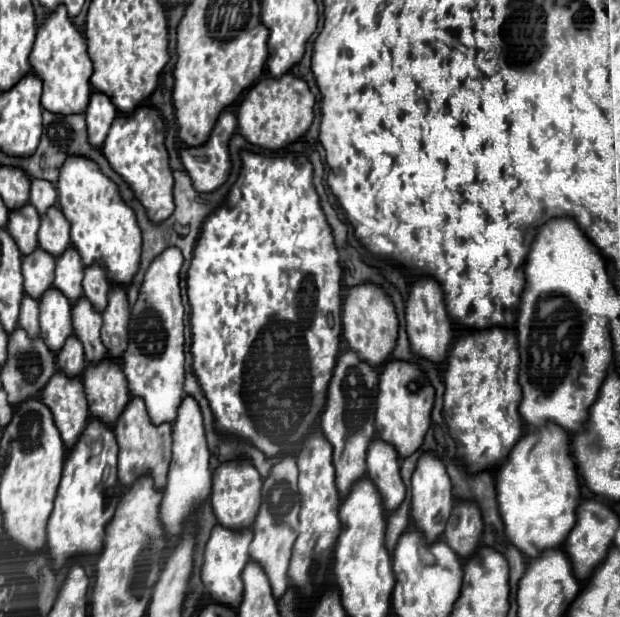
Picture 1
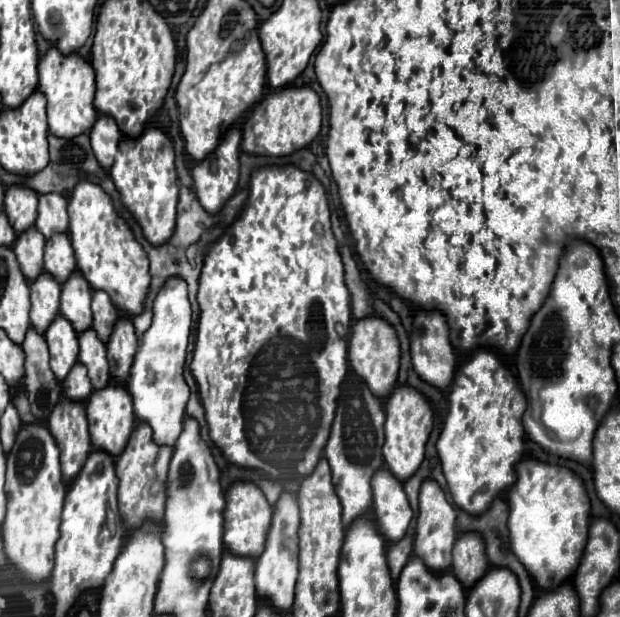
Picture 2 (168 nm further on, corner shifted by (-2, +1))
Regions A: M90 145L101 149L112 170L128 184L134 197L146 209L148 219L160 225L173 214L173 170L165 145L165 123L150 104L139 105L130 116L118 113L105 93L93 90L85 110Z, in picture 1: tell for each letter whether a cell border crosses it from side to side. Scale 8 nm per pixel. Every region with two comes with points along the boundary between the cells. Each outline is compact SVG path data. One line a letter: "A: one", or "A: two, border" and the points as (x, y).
A: two, border (119, 114), (109, 125), (101, 149)

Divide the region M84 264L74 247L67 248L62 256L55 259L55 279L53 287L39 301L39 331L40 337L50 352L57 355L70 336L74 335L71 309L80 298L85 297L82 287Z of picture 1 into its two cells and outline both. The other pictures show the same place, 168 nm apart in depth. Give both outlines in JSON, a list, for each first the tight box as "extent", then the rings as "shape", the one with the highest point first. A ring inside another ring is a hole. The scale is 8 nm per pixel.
[{"extent":[53,247,85,305],"shape":[[[74,247],[67,248],[62,256],[55,259],[55,279],[53,288],[62,292],[70,305],[76,304],[80,298],[85,297],[82,287],[84,277],[84,264],[81,256]]]},{"extent":[39,288,74,355],"shape":[[[50,288],[39,301],[39,331],[40,337],[50,352],[57,355],[70,336],[74,335],[71,315],[72,305],[66,296],[56,288]]]}]

